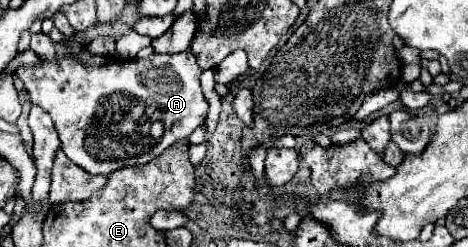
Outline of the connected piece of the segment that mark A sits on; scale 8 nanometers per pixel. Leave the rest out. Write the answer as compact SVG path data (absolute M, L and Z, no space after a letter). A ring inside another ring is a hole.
M32 34L30 48L42 58L40 66L22 66L16 70L18 78L24 82L26 92L32 104L42 106L52 116L56 132L62 142L62 152L78 166L82 166L90 174L110 174L122 166L136 166L146 164L172 146L180 138L188 138L206 118L208 102L200 90L200 74L202 68L190 52L182 54L150 54L148 58L132 58L132 60L118 60L118 58L104 58L84 52L84 48L76 42L60 42L54 44L46 34ZM102 96L138 96L138 132L130 130L128 134L112 132L110 126L104 122Z

